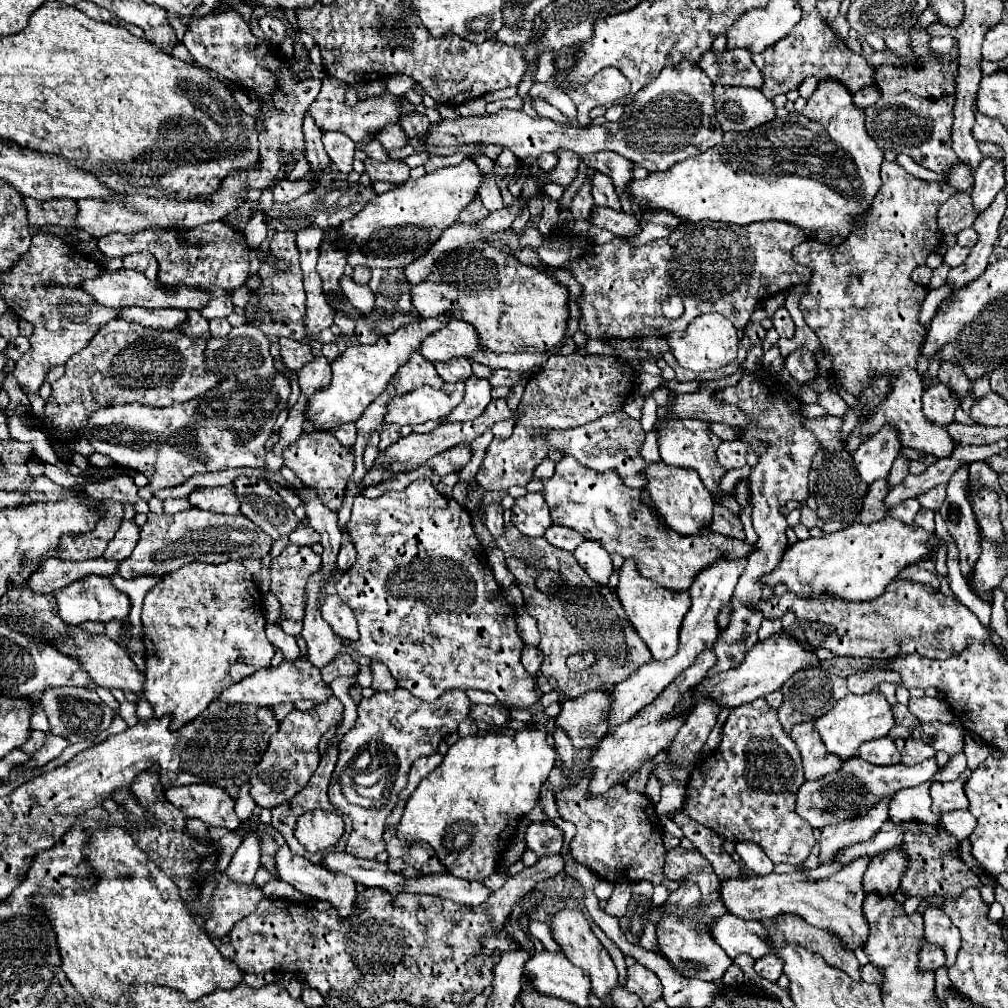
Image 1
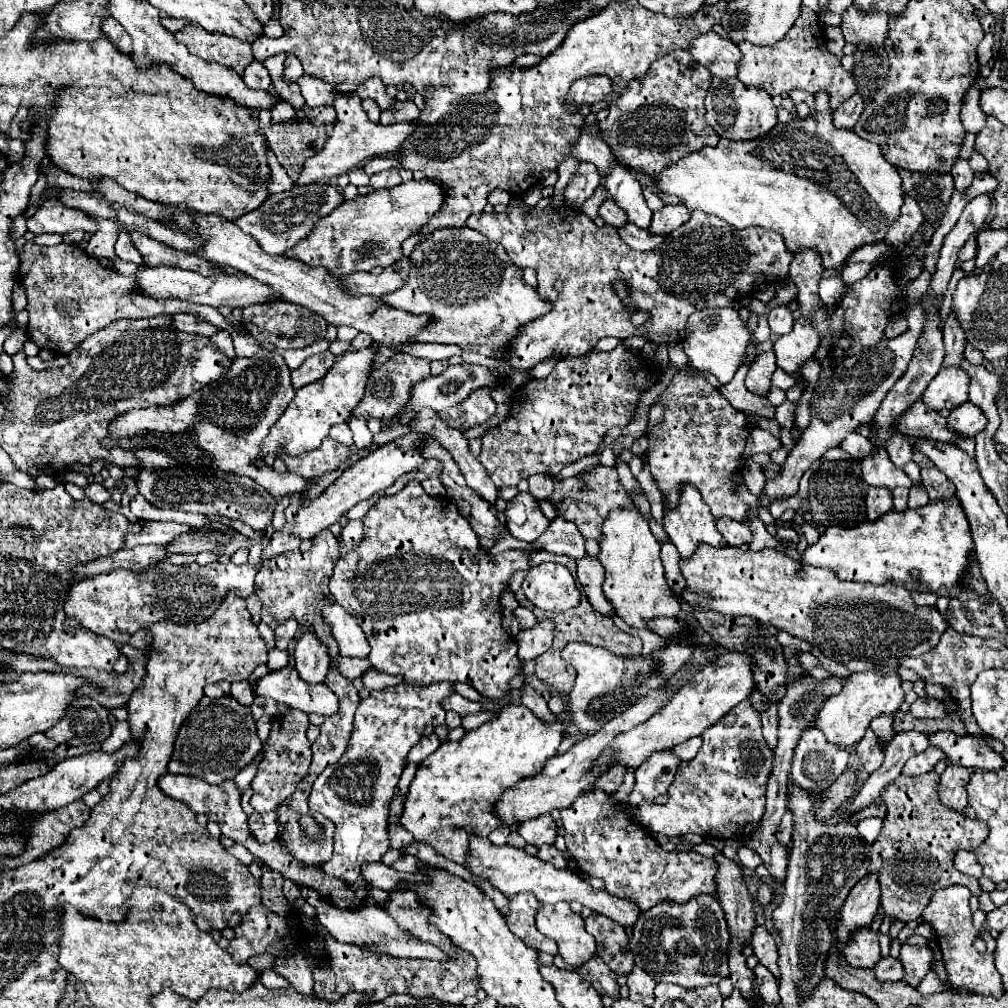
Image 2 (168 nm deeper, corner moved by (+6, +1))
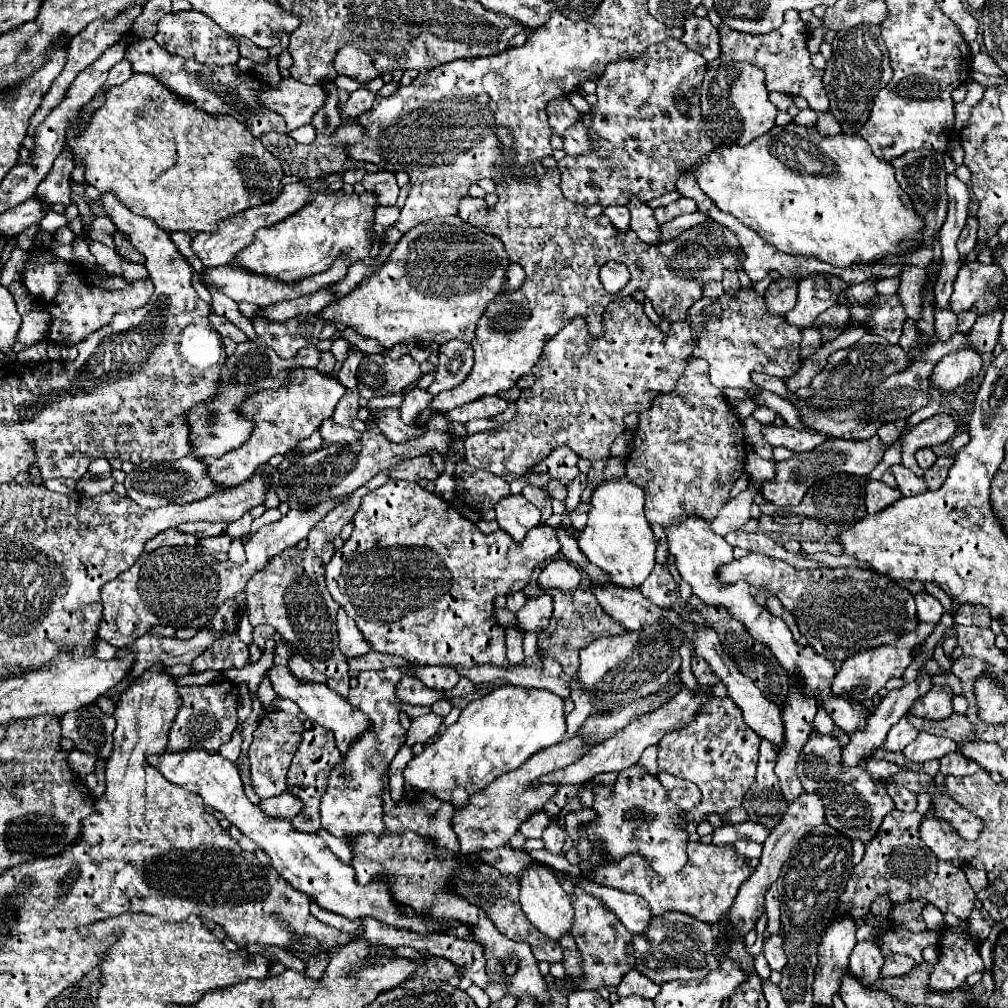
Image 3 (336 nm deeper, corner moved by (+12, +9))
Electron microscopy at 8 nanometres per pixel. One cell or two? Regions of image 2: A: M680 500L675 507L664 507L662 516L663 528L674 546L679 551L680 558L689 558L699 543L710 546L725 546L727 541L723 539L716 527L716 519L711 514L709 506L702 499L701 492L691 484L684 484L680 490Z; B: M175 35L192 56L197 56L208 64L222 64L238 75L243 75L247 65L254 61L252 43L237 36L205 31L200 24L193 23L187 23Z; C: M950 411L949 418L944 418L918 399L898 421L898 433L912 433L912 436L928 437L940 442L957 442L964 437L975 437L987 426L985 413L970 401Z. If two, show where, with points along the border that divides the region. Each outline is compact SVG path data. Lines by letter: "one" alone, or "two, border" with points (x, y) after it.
A: one
B: one
C: two, border (947, 418), (946, 423), (954, 431), (964, 436)

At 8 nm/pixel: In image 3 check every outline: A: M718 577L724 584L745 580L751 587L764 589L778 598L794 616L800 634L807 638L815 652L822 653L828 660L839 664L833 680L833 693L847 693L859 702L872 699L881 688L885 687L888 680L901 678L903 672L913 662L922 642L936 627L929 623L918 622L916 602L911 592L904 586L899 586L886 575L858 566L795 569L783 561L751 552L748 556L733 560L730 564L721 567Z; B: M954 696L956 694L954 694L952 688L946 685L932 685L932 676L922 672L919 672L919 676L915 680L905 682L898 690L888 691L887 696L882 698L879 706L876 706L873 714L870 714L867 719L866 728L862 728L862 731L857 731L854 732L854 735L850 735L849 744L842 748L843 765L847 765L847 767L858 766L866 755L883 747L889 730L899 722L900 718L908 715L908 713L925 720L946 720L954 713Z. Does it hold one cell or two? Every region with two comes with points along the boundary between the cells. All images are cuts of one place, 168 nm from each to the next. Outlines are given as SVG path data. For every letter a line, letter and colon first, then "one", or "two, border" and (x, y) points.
A: two, border (918, 622), (911, 631), (903, 631), (894, 643), (862, 649), (839, 664)
B: two, border (932, 685), (911, 704), (910, 712)

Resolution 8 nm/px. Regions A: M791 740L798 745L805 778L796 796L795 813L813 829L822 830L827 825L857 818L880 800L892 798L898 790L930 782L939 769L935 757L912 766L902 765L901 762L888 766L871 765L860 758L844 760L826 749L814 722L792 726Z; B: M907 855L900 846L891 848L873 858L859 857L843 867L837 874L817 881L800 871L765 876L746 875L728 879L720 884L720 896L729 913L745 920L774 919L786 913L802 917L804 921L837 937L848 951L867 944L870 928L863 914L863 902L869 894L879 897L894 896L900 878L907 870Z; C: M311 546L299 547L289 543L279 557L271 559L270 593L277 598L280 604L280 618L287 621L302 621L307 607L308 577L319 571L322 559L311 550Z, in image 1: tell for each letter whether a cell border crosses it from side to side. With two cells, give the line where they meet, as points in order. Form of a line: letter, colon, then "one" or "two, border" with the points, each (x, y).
A: two, border (844, 760), (837, 770), (831, 771), (820, 778), (805, 781)
B: two, border (871, 858), (862, 874), (861, 881), (862, 892), (866, 897)
C: one

